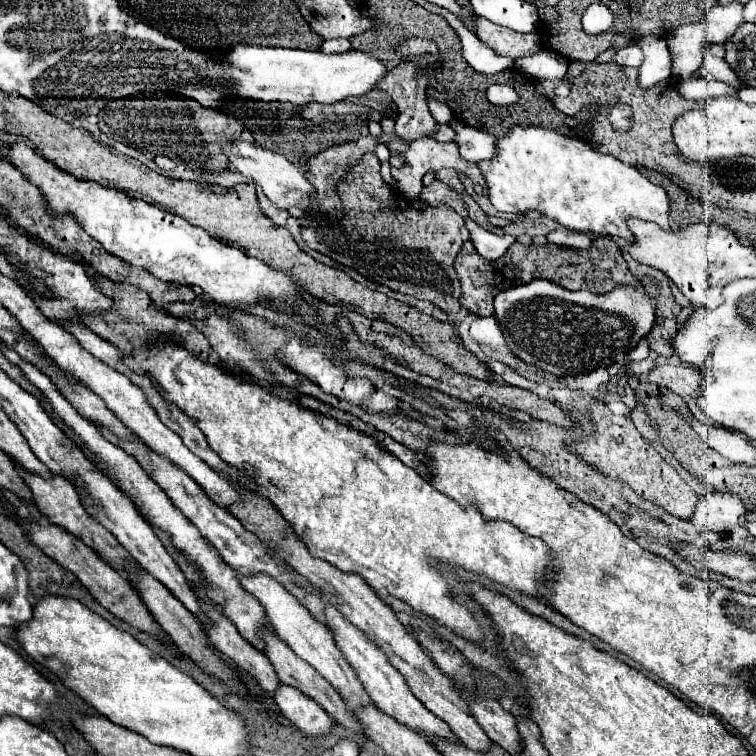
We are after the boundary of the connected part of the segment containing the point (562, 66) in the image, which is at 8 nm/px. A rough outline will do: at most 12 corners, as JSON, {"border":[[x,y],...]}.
{"border":[[552,52],[516,60],[520,72],[536,78],[564,78],[568,62]]}

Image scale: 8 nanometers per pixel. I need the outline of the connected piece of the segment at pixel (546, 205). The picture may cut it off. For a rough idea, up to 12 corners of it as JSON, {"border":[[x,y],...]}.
{"border":[[550,128],[478,168],[500,212],[634,240],[670,228],[664,188]]}

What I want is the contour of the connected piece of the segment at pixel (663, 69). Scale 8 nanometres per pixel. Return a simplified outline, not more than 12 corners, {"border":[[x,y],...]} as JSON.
{"border":[[664,38],[636,40],[644,52],[640,86],[650,88],[672,74]]}

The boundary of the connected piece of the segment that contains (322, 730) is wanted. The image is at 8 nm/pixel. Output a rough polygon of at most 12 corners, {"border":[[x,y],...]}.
{"border":[[280,684],[282,716],[304,736],[326,736],[332,718],[300,690]]}

